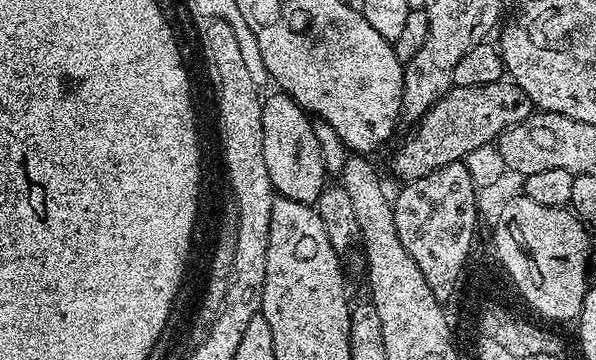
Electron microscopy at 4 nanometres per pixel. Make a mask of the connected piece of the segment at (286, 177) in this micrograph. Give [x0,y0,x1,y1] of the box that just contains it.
[262,92,326,204]

